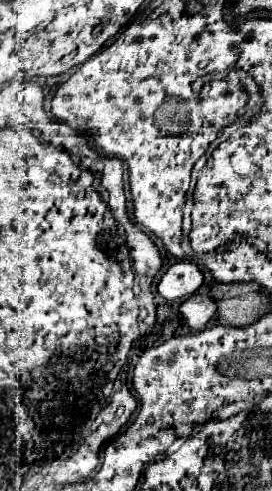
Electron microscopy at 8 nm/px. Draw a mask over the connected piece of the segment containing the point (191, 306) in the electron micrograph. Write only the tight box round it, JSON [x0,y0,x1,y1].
[180,295,216,331]

